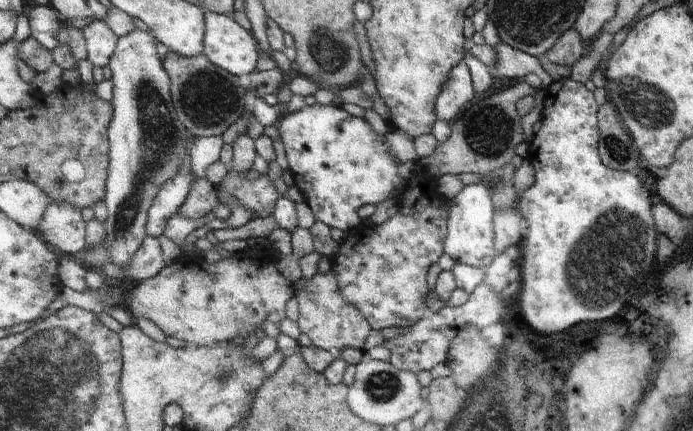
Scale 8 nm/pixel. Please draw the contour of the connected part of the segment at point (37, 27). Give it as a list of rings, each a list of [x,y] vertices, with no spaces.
[[[51,4],[30,9],[28,22],[31,37],[36,38],[47,50],[52,51],[59,46],[57,32],[64,26],[60,12]]]

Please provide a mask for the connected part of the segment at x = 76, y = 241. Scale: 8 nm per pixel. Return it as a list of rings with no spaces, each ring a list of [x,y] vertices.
[[[52,201],[39,224],[38,233],[50,245],[57,246],[61,254],[77,254],[86,248],[86,228],[81,210],[71,202]]]

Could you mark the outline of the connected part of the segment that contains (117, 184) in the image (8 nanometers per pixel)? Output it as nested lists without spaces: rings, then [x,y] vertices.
[[[135,27],[131,34],[118,39],[117,50],[110,62],[115,96],[112,100],[112,124],[108,132],[111,160],[105,196],[108,217],[104,226],[109,262],[117,266],[133,264],[133,256],[148,236],[146,226],[156,196],[165,182],[173,180],[181,172],[181,166],[185,166],[185,156],[189,154],[189,132],[177,114],[173,102],[172,79],[164,69],[163,59],[159,57],[157,42],[153,33]]]

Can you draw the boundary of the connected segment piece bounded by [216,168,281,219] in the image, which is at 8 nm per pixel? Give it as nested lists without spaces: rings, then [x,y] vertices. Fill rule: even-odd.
[[[231,168],[227,178],[216,188],[251,212],[253,219],[271,216],[281,198],[280,191],[272,179],[252,168],[247,174],[239,174]]]

